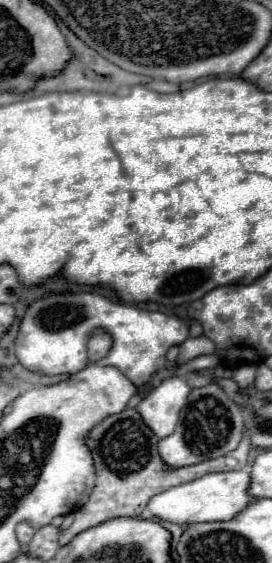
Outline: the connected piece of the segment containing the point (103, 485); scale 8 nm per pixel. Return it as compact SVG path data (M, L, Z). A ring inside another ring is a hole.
M123 409L117 415L107 417L103 423L95 425L89 435L85 437L85 445L89 447L93 455L93 467L95 467L95 487L93 493L79 511L75 511L75 521L69 529L61 531L59 535L59 545L67 545L75 535L81 531L95 527L103 521L115 519L115 517L137 517L143 513L149 497L153 493L161 493L161 489L169 489L173 485L181 485L185 481L193 481L197 477L203 477L205 473L213 471L237 471L247 465L249 449L251 449L251 439L249 435L243 437L241 445L223 457L209 459L197 465L187 465L179 469L169 469L159 451L157 451L157 435L145 425L137 409Z

